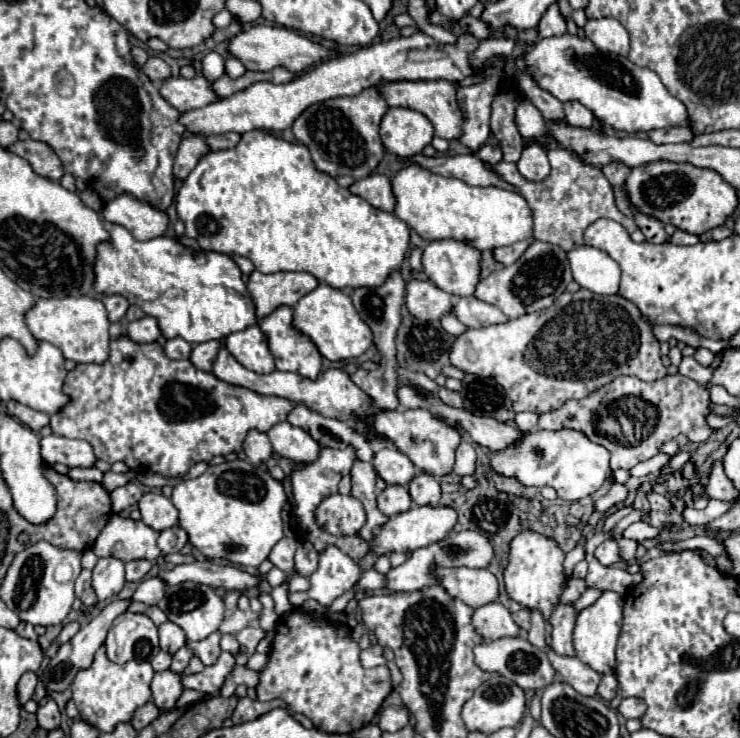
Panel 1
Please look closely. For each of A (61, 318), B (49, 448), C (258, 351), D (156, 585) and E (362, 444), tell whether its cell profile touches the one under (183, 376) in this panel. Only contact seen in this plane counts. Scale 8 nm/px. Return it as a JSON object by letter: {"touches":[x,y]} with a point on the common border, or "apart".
{"A":{"touches":[102,361]},"B":{"touches":[78,438]},"C":"apart","D":"apart","E":{"touches":[289,411]}}

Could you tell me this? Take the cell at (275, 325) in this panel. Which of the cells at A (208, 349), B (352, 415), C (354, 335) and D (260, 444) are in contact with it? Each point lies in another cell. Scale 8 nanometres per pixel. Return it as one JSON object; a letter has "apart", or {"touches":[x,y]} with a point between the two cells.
{"A":"apart","B":{"touches":[299,374]},"C":{"touches":[305,333]},"D":"apart"}

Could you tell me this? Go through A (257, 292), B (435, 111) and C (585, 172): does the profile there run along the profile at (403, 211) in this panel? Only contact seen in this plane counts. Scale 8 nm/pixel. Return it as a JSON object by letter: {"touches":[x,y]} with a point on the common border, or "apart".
{"A":"apart","B":"apart","C":{"touches":[531,209]}}

